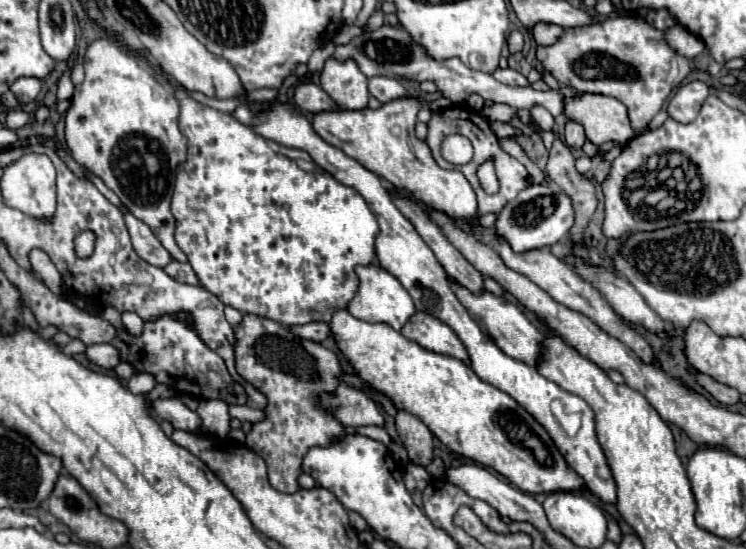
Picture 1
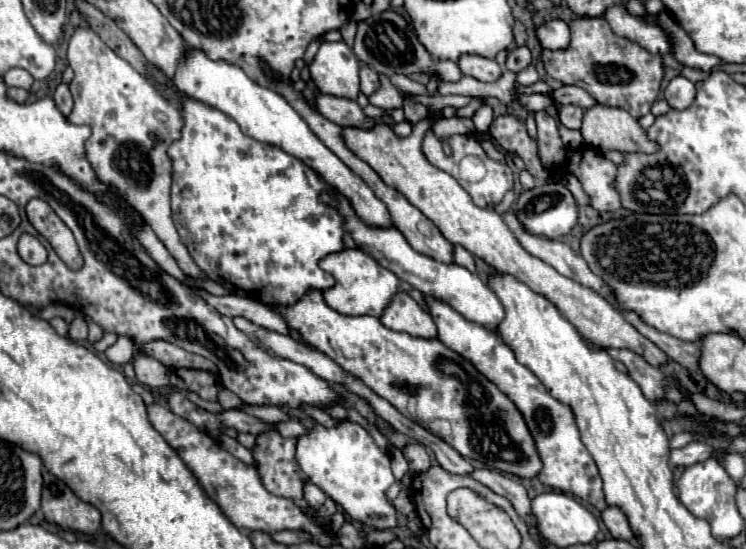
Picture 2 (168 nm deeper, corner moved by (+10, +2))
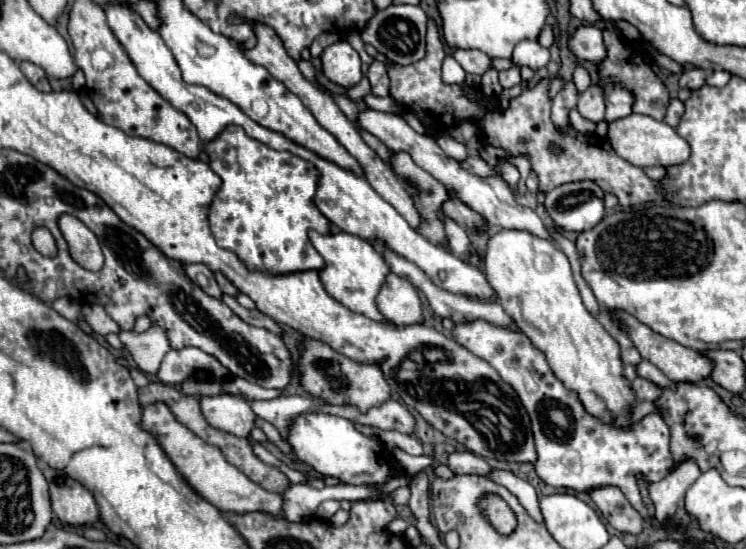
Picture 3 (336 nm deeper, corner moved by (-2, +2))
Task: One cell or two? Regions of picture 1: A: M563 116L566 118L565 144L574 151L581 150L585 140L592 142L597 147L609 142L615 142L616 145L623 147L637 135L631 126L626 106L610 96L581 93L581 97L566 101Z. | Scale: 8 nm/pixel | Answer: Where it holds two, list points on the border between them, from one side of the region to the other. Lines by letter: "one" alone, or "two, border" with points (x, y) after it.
A: two, border (566, 119), (572, 118), (579, 122), (584, 129), (584, 135), (587, 139)

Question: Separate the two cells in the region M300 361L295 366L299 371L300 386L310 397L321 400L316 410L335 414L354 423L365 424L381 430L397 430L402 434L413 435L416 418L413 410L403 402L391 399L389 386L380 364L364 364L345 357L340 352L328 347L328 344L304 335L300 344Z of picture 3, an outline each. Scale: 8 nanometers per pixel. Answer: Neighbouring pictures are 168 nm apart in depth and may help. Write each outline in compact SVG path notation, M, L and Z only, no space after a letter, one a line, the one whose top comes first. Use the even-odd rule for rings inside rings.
M306 335L300 344L300 350L302 350L300 361L295 366L295 370L300 373L300 386L310 397L321 400L321 405L354 406L361 414L365 414L391 399L391 387L386 381L380 364L355 362L328 347L328 344L322 340Z
M393 399L384 402L379 407L372 408L365 414L361 414L358 408L349 405L319 405L316 406L316 410L381 430L397 430L408 435L413 435L415 432L416 418L413 410L408 409L403 402Z

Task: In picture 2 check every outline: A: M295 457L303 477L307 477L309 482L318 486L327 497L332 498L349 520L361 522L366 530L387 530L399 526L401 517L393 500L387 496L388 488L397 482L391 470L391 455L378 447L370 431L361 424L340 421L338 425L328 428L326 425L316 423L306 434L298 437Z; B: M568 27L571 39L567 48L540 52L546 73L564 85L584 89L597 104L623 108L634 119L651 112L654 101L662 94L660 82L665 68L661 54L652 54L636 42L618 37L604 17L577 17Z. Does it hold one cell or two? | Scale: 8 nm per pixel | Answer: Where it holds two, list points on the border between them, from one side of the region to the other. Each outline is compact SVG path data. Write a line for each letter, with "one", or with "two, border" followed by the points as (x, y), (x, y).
A: one
B: one

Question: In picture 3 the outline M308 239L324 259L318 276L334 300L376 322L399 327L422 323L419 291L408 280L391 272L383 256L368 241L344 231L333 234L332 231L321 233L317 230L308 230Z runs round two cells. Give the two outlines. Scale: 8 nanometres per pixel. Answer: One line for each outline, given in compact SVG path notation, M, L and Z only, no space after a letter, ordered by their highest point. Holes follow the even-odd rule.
M308 230L308 239L324 259L324 266L318 271L318 276L326 292L346 308L363 314L370 320L389 323L376 307L376 296L390 272L383 256L368 241L344 231L333 234L332 231L321 233Z
M391 271L378 291L376 307L389 324L399 327L421 324L423 320L419 291L408 280Z

